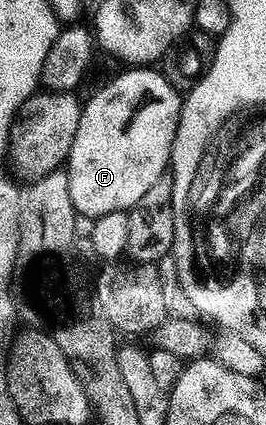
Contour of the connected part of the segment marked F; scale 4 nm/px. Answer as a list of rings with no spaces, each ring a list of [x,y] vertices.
[[[130,67],[119,77],[114,77],[103,89],[85,98],[80,127],[76,127],[76,139],[72,139],[72,151],[68,158],[72,201],[79,214],[93,219],[112,211],[129,211],[154,183],[167,176],[170,148],[178,135],[178,116],[183,98],[179,90],[170,84],[165,72],[154,67]]]

